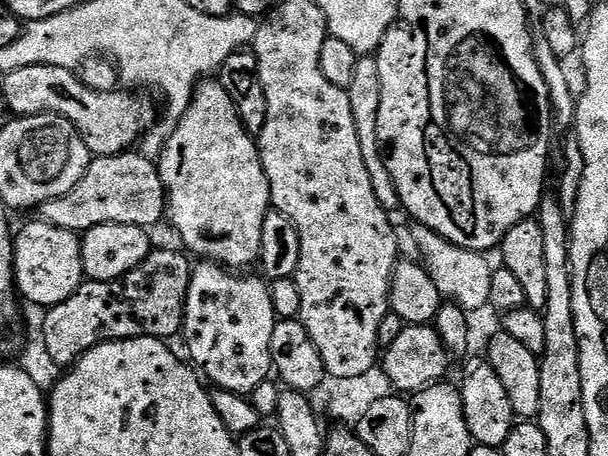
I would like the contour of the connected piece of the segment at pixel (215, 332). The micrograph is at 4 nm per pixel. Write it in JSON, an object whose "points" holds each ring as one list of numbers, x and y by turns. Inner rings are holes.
{"points":[[208,260,198,261,192,267,185,301,183,339,189,349,188,361,206,379,209,377,216,389,249,396,273,370,271,332,275,332,279,319,271,304,266,279,261,276,248,278,245,274,248,273,234,272,219,262]]}

